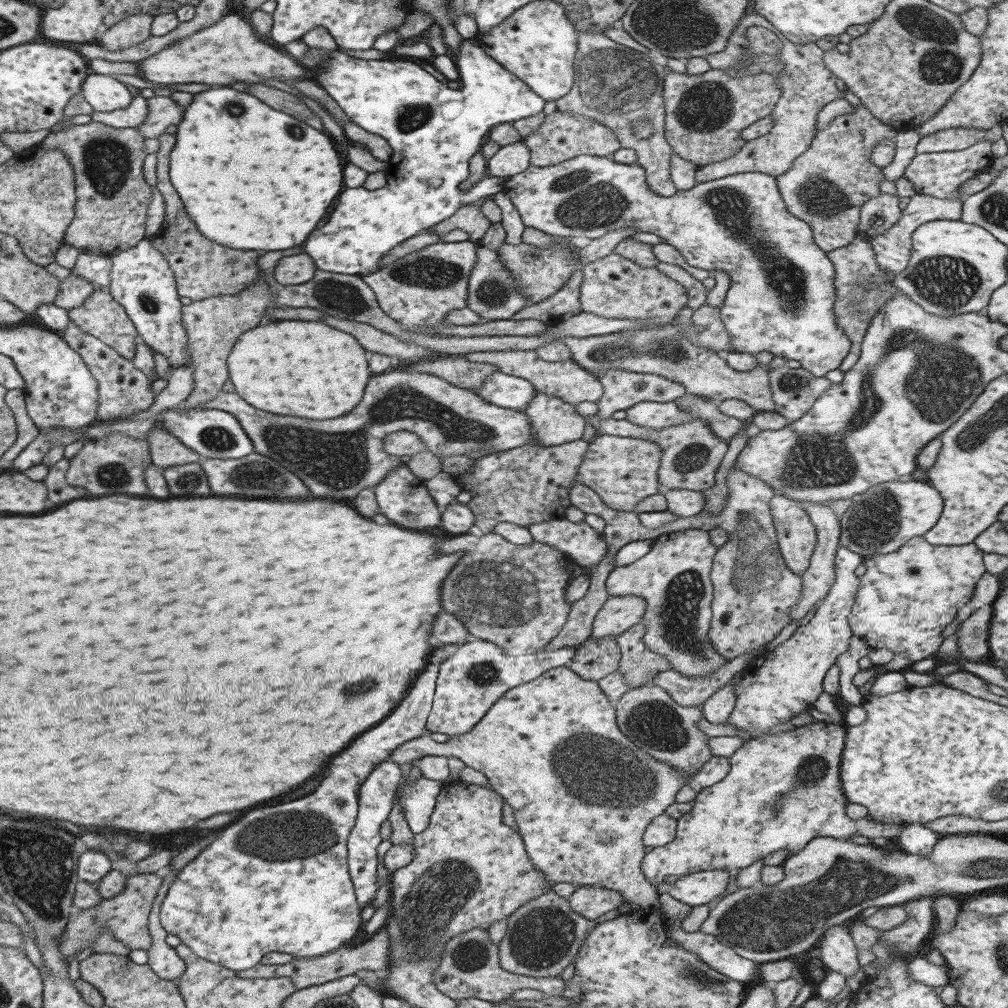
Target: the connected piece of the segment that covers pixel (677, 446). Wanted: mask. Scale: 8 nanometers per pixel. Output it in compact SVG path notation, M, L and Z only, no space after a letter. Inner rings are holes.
M596 414L584 416L584 420L588 426L593 426L598 435L647 439L647 441L657 443L661 447L661 458L659 458L656 472L661 489L681 488L701 493L707 488L713 487L716 470L728 448L727 442L713 434L707 421L694 417L691 418L691 421L685 421L683 424L661 429L635 425L625 419L615 420L612 417L601 419Z

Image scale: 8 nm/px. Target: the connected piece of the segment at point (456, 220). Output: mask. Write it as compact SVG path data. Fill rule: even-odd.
M479 203L469 204L456 210L449 218L437 222L435 226L427 228L425 231L433 231L441 235L451 230L459 229L467 233L467 238L475 243L483 237L491 223L484 215L481 214Z

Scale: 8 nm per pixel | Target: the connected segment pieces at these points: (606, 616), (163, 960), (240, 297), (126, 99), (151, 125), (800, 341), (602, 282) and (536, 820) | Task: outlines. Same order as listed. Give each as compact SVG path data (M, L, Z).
M637 595L608 596L598 610L591 626L591 638L604 636L616 636L627 630L631 625L640 623L642 615L645 614L645 599Z
M166 867L166 871L161 873L162 881L148 914L150 947L147 950L147 964L149 969L151 969L158 978L173 982L183 975L185 964L177 956L174 947L166 943L165 937L167 936L167 931L161 926L158 914L162 900L165 898L167 889L171 882L173 882L175 875L176 872L171 871L168 867Z
M267 252L257 258L259 267L259 279L249 286L245 286L237 294L209 297L190 304L181 305L181 323L187 335L187 358L185 367L193 369L193 390L177 407L179 413L189 409L201 408L201 403L215 397L221 390L223 383L228 379L226 360L233 343L241 332L255 328L261 320L267 306L271 306L273 294L270 291L269 282L273 279L273 267L281 258L279 252Z
M88 74L80 92L95 112L111 112L125 108L132 99L126 86L109 75Z
M156 96L147 98L147 116L137 126L137 131L144 139L157 138L165 132L167 126L181 122L183 108L178 106L170 97Z
M583 155L575 156L575 158L565 160L561 164L555 164L555 166L538 167L529 164L523 172L505 178L502 191L508 194L509 200L517 210L523 226L531 226L531 228L541 230L541 232L552 237L569 238L571 236L585 236L585 238L594 239L621 227L635 227L637 232L651 232L651 234L659 236L662 242L675 247L683 255L683 259L685 259L685 263L688 265L703 268L709 272L713 272L713 269L725 271L729 275L730 284L724 294L723 304L720 307L720 319L725 330L729 333L729 347L733 351L751 353L753 355L761 351L767 351L773 353L773 356L783 356L787 360L797 360L803 370L810 372L816 377L824 377L829 370L838 368L845 355L849 352L851 343L849 343L849 339L843 333L843 329L835 325L835 317L833 317L833 309L831 309L831 304L835 302L833 265L827 258L826 253L814 243L809 225L805 221L793 216L793 213L787 211L785 203L781 200L776 187L776 180L773 176L761 174L761 172L737 173L717 180L704 180L703 182L695 183L695 186L691 190L676 190L673 196L668 197L657 195L657 193L651 191L647 187L644 178L644 170L635 163L619 164L611 160L609 156Z
M613 252L583 264L579 292L581 310L605 318L669 320L687 302L685 287L675 283L657 267L643 267Z
M561 665L541 673L537 678L526 682L525 684L517 685L504 692L499 699L493 703L485 715L469 729L469 731L449 737L447 742L438 743L426 734L415 737L407 742L401 743L394 751L390 752L389 760L395 764L405 764L417 762L417 760L425 756L447 757L451 756L461 760L465 767L472 768L483 774L491 789L502 796L504 802L507 802L513 810L514 822L517 826L517 833L520 834L525 852L529 856L529 862L533 864L535 870L543 872L543 880L547 882L547 886L553 886L558 882L568 882L576 887L585 885L600 885L607 889L617 891L620 894L621 900L631 904L635 903L640 908L655 907L658 908L658 890L655 885L649 884L640 869L641 858L645 854L643 850L644 844L641 837L647 824L656 816L663 814L665 808L674 802L674 796L677 791L685 784L685 774L675 770L673 766L659 763L651 759L641 748L637 748L629 738L625 738L619 728L617 728L615 720L614 704L608 702L607 696L598 686L597 681L583 680L577 676L566 665Z

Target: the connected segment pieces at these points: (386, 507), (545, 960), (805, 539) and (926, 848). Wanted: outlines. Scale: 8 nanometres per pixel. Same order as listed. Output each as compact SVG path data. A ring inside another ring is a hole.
M402 463L393 467L393 470L385 473L385 477L373 488L381 514L387 516L391 522L401 524L405 528L433 528L433 526L438 526L438 507L429 496L424 485L409 471L409 467L405 464Z
M547 890L517 908L506 918L505 925L505 935L498 944L501 969L532 978L554 978L560 975L584 943L587 919L570 909L568 899Z
M773 496L770 501L776 544L785 566L801 574L809 566L816 546L816 532L799 502Z
M908 823L897 833L897 844L901 851L914 855L929 855L938 834L923 823Z

